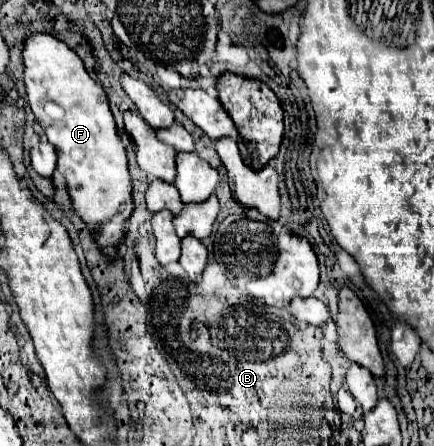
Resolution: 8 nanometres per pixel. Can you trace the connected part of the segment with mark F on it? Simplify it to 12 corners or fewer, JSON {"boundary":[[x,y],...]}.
{"boundary":[[48,32],[26,36],[32,168],[66,178],[114,258],[132,214],[108,96]]}

